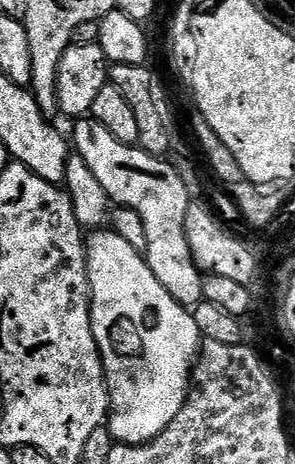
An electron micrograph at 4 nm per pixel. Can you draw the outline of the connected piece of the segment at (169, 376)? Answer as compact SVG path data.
M95 231L86 238L85 244L87 247L87 278L91 284L91 326L99 353L103 357L103 372L107 375L107 391L111 395L109 428L114 440L120 445L144 445L167 430L169 423L173 423L173 419L177 419L177 415L187 401L193 362L201 348L197 323L189 312L188 306L179 305L177 299L173 299L173 295L169 295L169 291L165 291L165 287L161 287L161 283L157 283L157 275L153 275L153 271L149 271L146 256L133 247L129 247L129 243L125 243L125 239L121 239L121 235L117 235L114 231Z

